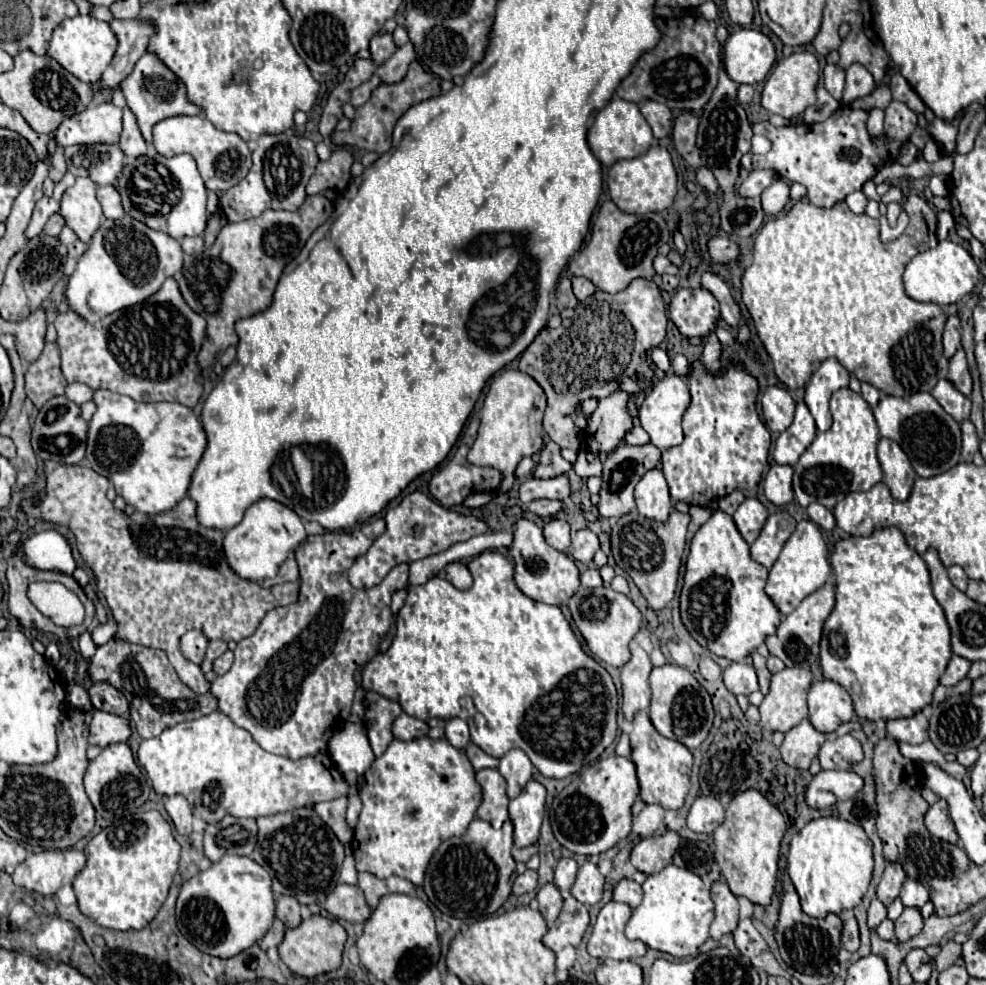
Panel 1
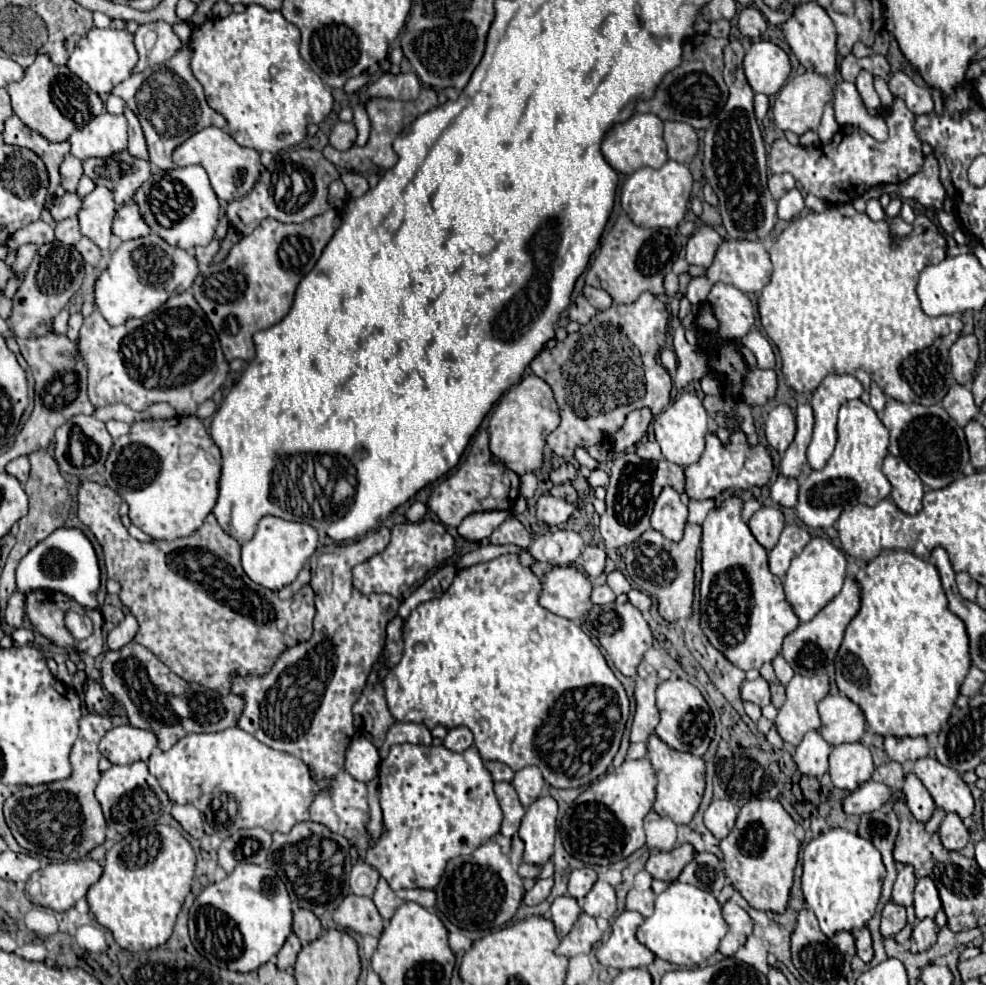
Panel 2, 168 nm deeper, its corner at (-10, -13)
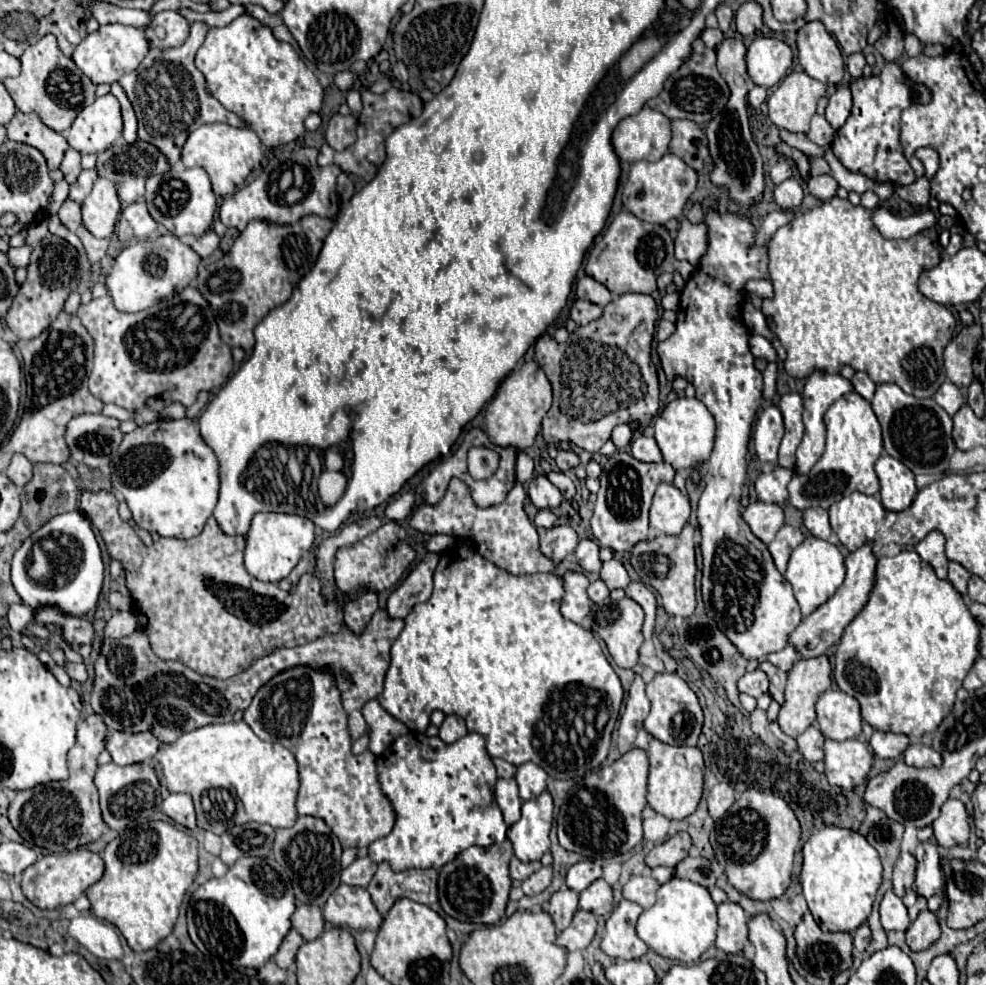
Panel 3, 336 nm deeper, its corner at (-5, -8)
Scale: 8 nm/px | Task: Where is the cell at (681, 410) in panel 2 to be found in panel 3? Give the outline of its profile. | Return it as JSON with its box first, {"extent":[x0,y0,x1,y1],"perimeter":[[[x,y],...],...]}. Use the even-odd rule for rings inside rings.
{"extent":[653,397,715,471],"perimeter":[[[679,397],[671,401],[653,419],[653,429],[655,429],[655,441],[663,453],[663,461],[669,463],[675,471],[679,469],[693,471],[707,463],[715,441],[715,419],[699,399]]]}

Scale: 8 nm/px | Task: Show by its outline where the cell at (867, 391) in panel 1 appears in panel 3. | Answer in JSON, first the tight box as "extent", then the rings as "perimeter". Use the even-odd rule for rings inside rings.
{"extent":[851,371,875,401],"perimeter":[[[857,371],[853,377],[851,377],[851,385],[853,385],[853,391],[857,391],[861,397],[865,397],[867,401],[873,399],[873,391],[875,391],[875,383],[869,379],[869,375],[865,375],[863,371]]]}

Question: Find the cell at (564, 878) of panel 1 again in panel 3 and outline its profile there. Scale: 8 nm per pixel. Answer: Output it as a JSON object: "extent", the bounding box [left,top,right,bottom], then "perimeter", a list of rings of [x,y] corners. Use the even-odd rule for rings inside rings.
{"extent":[567,861,603,893],"perimeter":[[[583,861],[583,863],[575,863],[569,871],[567,871],[567,887],[571,887],[573,891],[581,893],[583,889],[587,889],[593,881],[597,881],[603,875],[601,867],[595,865],[593,861]]]}

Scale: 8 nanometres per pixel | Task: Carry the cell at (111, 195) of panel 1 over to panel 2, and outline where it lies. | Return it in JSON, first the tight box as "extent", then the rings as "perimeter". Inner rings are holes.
{"extent":[112,204,150,240],"perimeter":[[[124,204],[124,206],[118,206],[116,208],[112,234],[116,238],[120,238],[120,240],[130,240],[130,238],[148,236],[150,234],[150,228],[142,220],[136,204]]]}

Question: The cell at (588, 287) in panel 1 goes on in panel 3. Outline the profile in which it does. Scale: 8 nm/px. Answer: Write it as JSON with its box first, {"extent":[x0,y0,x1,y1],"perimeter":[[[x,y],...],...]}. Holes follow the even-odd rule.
{"extent":[577,275,613,307],"perimeter":[[[585,275],[577,281],[577,297],[587,299],[591,303],[597,303],[601,307],[611,303],[611,299],[613,299],[609,289],[605,285],[601,285],[599,281],[595,281],[593,277],[589,277],[589,275]]]}

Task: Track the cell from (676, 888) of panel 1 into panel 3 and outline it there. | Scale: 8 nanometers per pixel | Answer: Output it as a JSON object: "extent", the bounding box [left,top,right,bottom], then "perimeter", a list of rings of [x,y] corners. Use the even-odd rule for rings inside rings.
{"extent":[637,877,717,963],"perimeter":[[[673,877],[657,891],[657,901],[651,909],[645,909],[637,921],[637,935],[647,943],[649,949],[661,957],[695,963],[715,943],[717,933],[717,905],[709,891],[693,881]]]}

